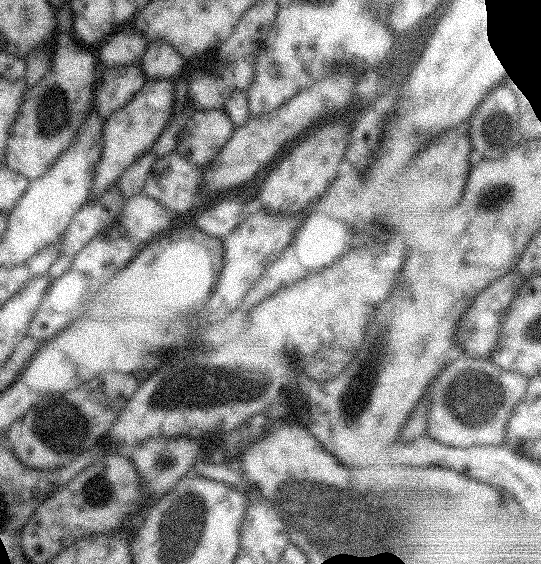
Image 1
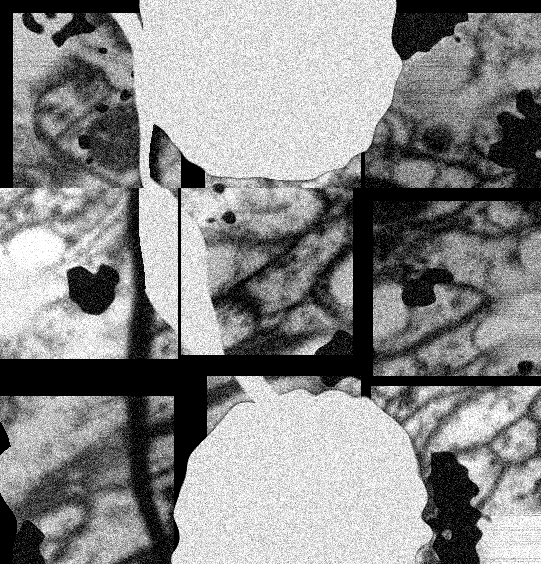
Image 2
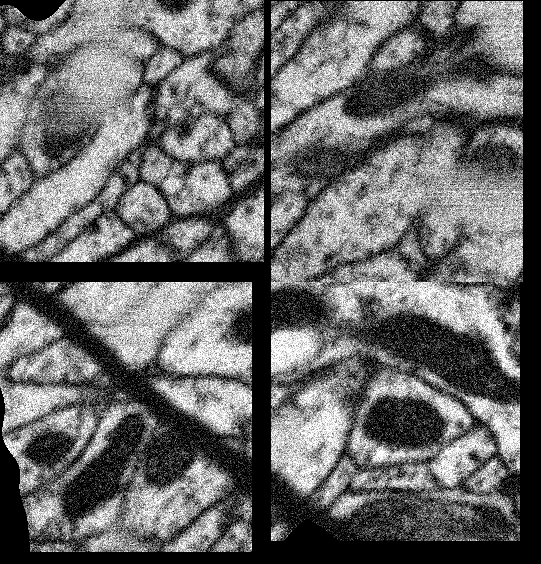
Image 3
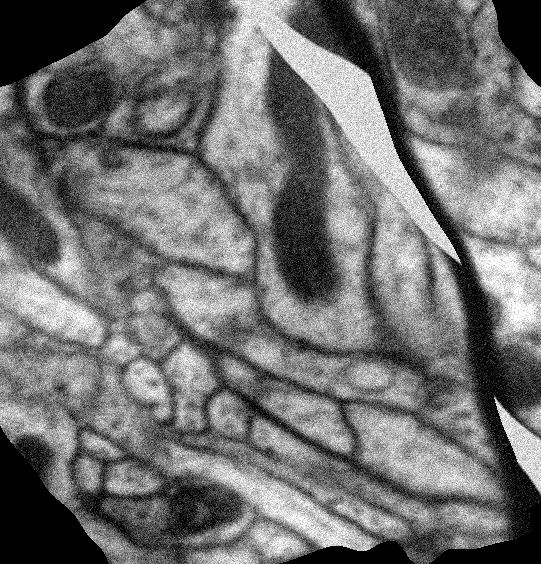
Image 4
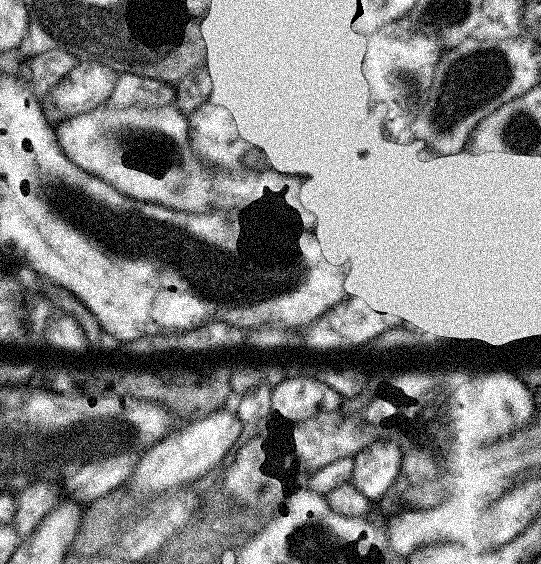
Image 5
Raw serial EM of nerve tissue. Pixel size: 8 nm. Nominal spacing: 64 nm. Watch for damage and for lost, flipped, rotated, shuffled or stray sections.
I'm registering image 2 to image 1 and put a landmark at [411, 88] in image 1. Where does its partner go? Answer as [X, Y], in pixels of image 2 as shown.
[73, 449]

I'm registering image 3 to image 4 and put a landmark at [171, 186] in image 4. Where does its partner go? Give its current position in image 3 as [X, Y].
[370, 221]

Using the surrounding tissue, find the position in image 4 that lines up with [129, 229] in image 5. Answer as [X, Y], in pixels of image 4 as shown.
[300, 115]

